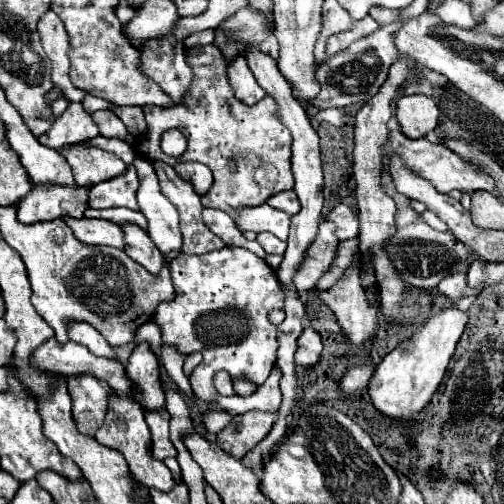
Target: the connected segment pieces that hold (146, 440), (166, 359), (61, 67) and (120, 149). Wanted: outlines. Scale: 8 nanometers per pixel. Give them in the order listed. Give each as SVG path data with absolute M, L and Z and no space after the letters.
M114 395L114 399L110 399L110 411L106 415L106 423L102 425L102 431L98 431L98 435L94 439L100 445L106 445L114 451L120 451L124 455L134 479L138 479L138 483L142 483L144 487L166 493L166 491L172 491L172 487L176 485L170 469L162 461L152 459L152 455L150 455L150 431L148 431L148 425L144 421L144 411L142 411L142 407L138 407L138 403L130 403L128 395Z
M162 347L162 365L166 369L166 373L170 375L170 379L176 383L176 387L188 395L188 397L194 397L192 395L192 389L190 389L190 383L188 383L188 377L184 375L182 371L182 355L178 355L176 351L166 351L166 347Z
M49 10L46 15L42 15L40 23L38 23L38 33L42 37L42 45L46 55L52 61L52 81L62 87L64 95L68 97L68 101L82 101L88 93L82 89L76 89L68 77L70 71L70 57L68 57L68 49L70 49L70 41L68 41L68 33L62 20L58 19L56 13Z
M94 137L86 143L80 143L80 145L86 145L86 147L100 147L100 149L108 149L112 151L114 155L118 155L126 165L130 165L134 161L134 151L132 147L126 143L126 141L120 141L120 139L106 139L106 137Z

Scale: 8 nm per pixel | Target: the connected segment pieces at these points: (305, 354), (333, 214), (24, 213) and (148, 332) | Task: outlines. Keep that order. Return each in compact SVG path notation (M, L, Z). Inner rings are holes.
M306 327L298 339L298 351L296 351L296 365L300 367L314 367L320 361L320 353L322 353L322 339L320 335L312 329Z
M340 203L340 205L336 205L336 207L328 213L326 219L330 219L330 221L336 223L336 235L338 235L338 239L344 241L344 239L354 239L354 237L358 237L358 225L360 225L358 209Z
M32 187L32 191L18 203L18 221L20 223L44 223L64 217L82 217L86 203L86 189L78 187L78 191L70 191L70 187Z
M152 321L144 323L144 325L134 333L134 341L136 341L136 343L148 343L154 353L158 353L158 351L160 351L160 345L162 345L160 335L158 335L158 329L154 329Z

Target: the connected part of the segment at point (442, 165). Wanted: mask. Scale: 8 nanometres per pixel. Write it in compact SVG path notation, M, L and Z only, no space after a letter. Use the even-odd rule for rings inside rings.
M392 131L390 139L386 143L386 163L388 163L388 155L390 153L400 153L402 159L408 163L408 167L412 167L418 175L422 175L424 179L428 179L438 193L450 193L450 191L462 191L462 193L476 193L476 191L488 191L496 197L500 197L500 191L496 187L496 181L482 169L478 169L476 165L464 161L458 153L450 151L448 147L442 147L440 143L432 143L426 137L422 139L408 139L404 133L400 131Z

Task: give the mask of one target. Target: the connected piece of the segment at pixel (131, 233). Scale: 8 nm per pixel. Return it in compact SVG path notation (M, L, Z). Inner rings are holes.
M124 225L122 229L126 235L124 251L128 253L128 257L132 257L136 263L148 269L152 275L158 275L158 271L166 265L166 259L162 259L162 253L154 247L146 231L136 225Z

